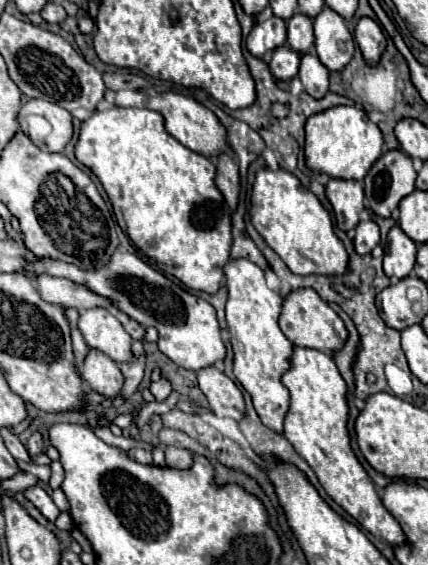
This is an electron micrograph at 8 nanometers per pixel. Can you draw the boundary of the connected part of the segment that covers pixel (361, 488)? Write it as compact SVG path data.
M295 346L291 368L283 374L281 382L291 394L291 406L285 416L285 438L293 444L297 454L303 456L313 468L327 496L331 496L353 520L357 520L375 538L385 540L389 546L407 544L407 536L401 524L385 510L373 480L369 478L351 448L351 436L347 430L347 384L339 374L333 356L319 350Z

